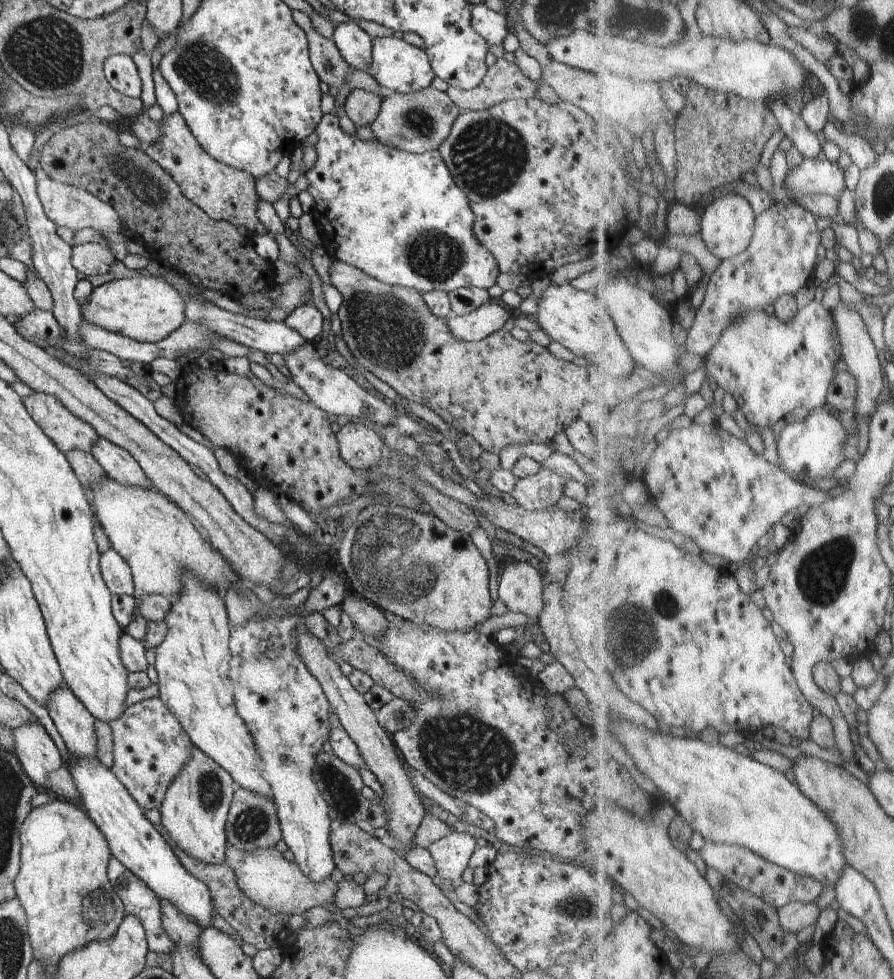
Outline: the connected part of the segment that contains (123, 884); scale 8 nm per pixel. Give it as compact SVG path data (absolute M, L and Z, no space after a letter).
M114 856L108 863L108 878L123 902L125 912L140 918L145 928L147 945L156 953L172 952L172 940L162 926L160 903L154 891Z

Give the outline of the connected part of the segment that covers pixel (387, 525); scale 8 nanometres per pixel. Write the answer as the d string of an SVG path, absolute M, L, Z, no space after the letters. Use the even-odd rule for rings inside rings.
M382 502L368 505L345 528L337 546L338 560L352 591L382 611L402 616L402 620L441 631L460 632L473 630L476 624L486 621L491 615L493 602L488 589L490 574L486 560L468 533L450 528L433 512Z

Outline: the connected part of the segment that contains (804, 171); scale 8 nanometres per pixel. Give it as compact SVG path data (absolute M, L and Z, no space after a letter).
M806 158L802 166L790 168L783 184L793 197L832 195L841 196L848 188L846 169L839 162Z

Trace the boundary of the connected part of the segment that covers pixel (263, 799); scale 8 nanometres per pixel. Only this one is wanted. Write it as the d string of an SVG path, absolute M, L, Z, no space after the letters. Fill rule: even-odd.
M242 786L235 787L227 816L226 836L230 845L242 850L275 847L276 842L282 839L282 833L274 801L268 796L250 792Z

